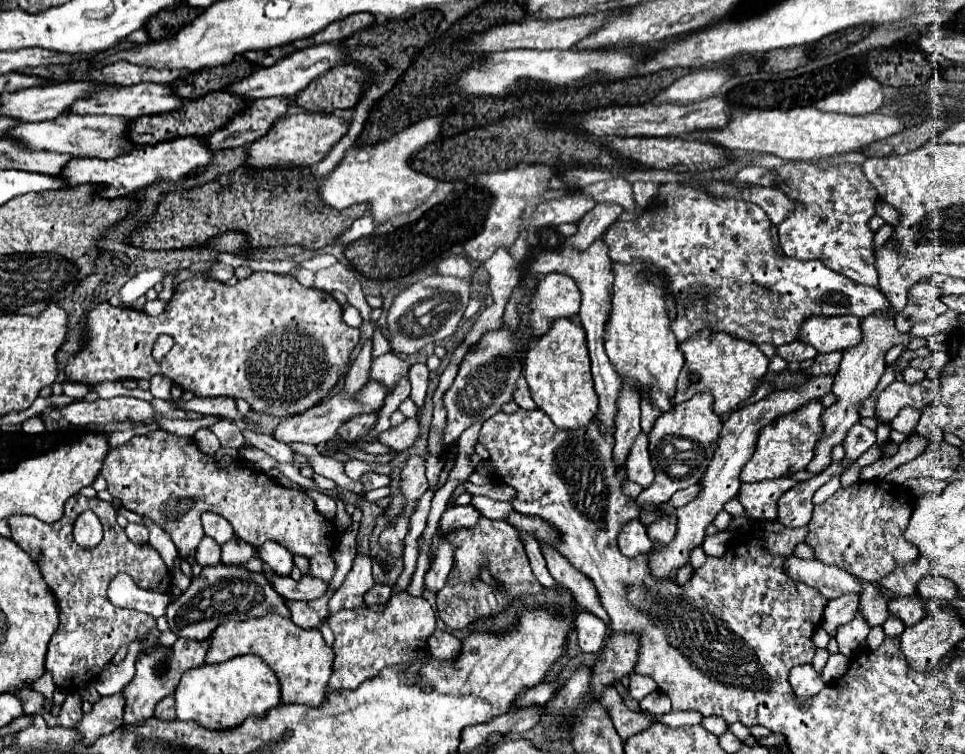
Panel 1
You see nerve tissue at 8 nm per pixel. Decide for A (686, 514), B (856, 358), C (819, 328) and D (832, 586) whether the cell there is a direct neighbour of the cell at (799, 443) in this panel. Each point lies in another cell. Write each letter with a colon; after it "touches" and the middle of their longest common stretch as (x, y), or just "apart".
A: touches (766, 425)
B: touches (818, 438)
C: apart
D: apart

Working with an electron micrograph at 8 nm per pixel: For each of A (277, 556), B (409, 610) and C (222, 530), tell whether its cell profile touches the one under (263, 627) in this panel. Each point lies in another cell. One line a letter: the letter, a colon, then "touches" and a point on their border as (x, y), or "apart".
A: apart
B: touches (331, 668)
C: apart

